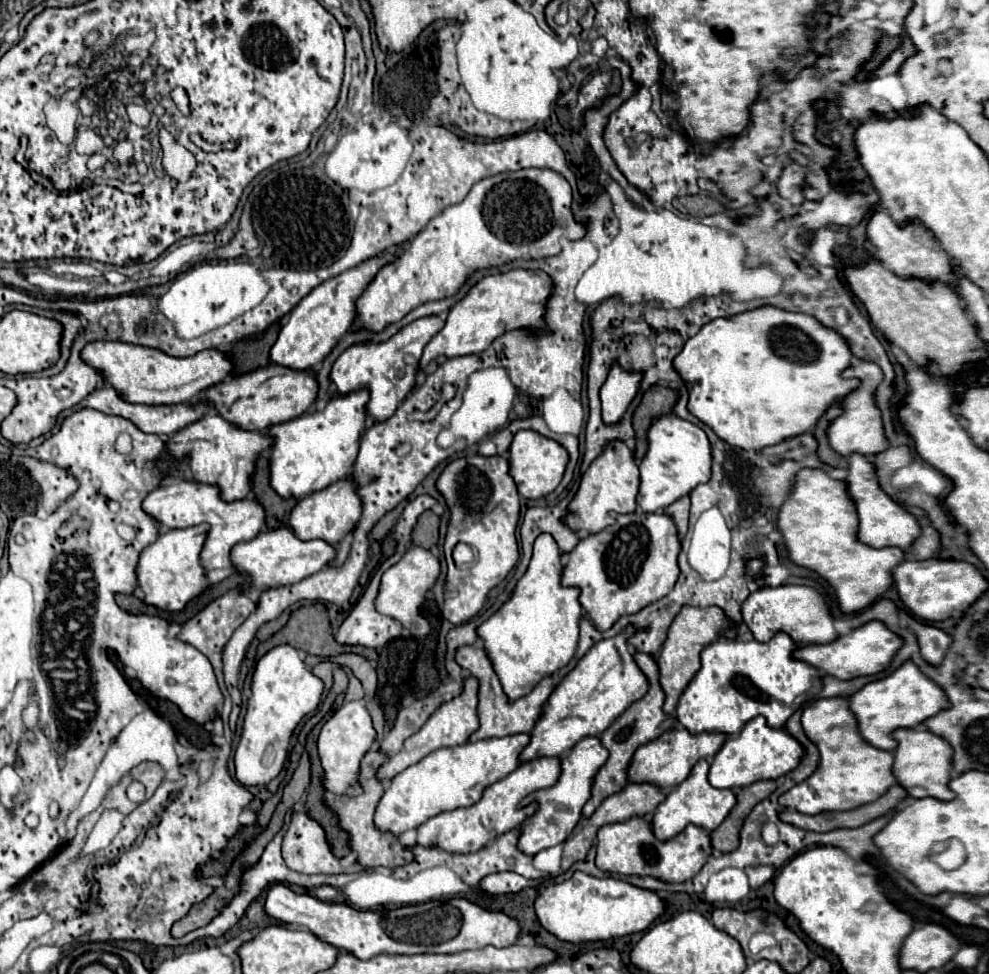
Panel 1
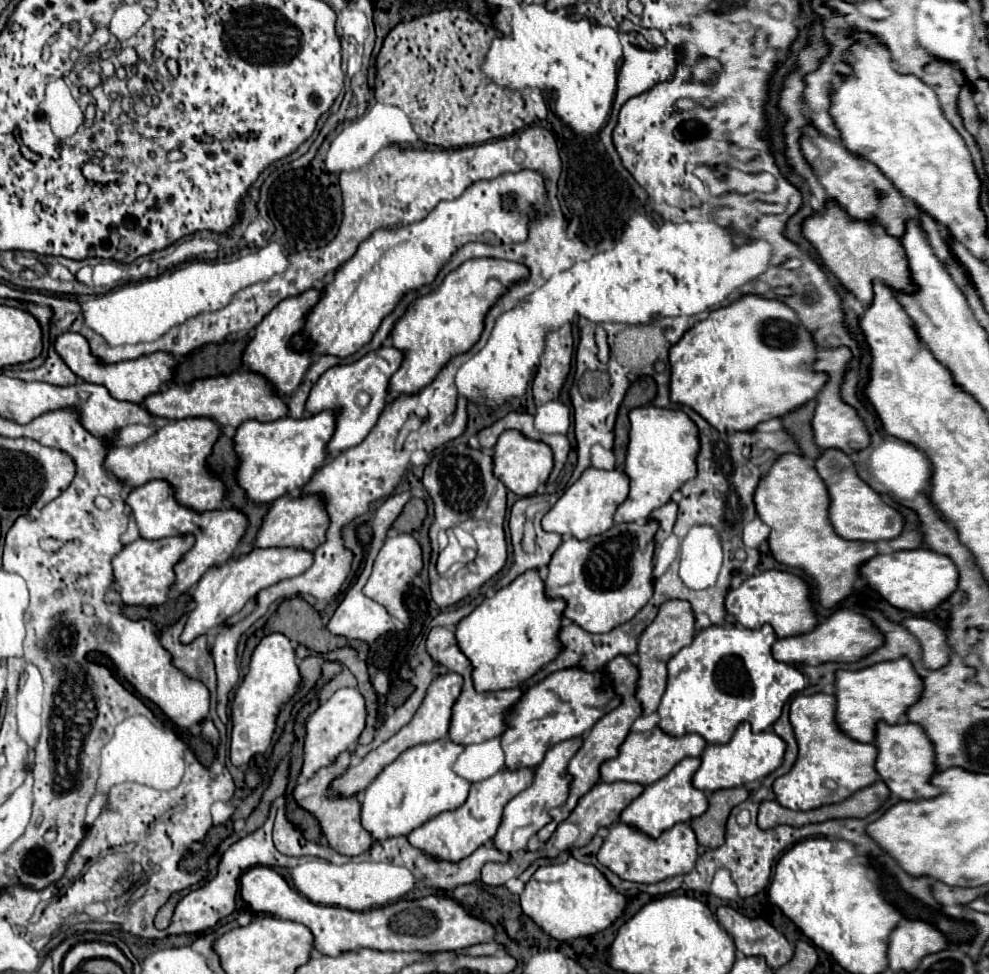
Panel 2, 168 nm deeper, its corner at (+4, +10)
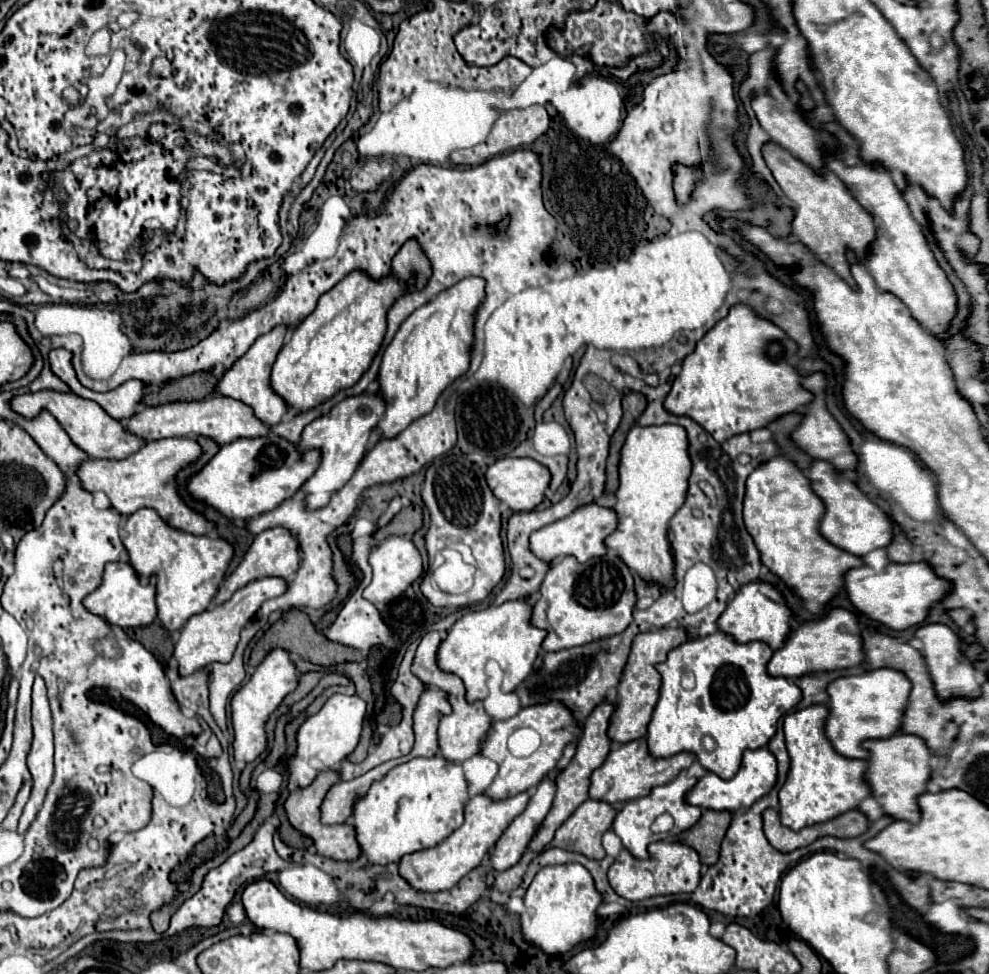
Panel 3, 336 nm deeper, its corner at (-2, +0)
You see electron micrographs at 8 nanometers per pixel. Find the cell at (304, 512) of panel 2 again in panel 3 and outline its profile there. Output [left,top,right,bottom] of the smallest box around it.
[215,527,301,603]

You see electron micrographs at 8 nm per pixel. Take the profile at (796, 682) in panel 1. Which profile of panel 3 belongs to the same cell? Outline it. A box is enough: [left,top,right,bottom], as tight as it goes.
[647,631,803,779]

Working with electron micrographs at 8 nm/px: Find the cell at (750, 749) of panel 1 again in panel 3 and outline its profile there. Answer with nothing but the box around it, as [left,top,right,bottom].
[687,749,777,811]

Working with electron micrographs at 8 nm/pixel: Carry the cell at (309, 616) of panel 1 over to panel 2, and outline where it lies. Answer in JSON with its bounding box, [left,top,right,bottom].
[265,597,349,653]

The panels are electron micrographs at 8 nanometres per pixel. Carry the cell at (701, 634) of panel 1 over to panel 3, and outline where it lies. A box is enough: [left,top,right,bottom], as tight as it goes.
[609,627,689,743]

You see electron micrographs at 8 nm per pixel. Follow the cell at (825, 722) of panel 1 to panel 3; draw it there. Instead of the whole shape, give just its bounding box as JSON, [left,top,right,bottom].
[779,705,871,831]

